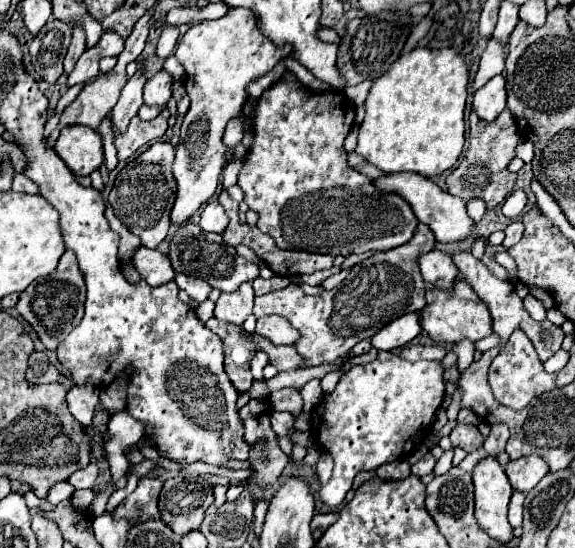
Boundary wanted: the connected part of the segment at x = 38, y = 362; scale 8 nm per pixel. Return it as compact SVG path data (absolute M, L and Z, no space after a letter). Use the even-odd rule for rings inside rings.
M32 352L30 354L30 366L28 366L28 382L32 384L48 384L48 382L60 382L66 388L72 388L76 382L72 378L66 378L60 374L56 366L50 366L44 352Z

